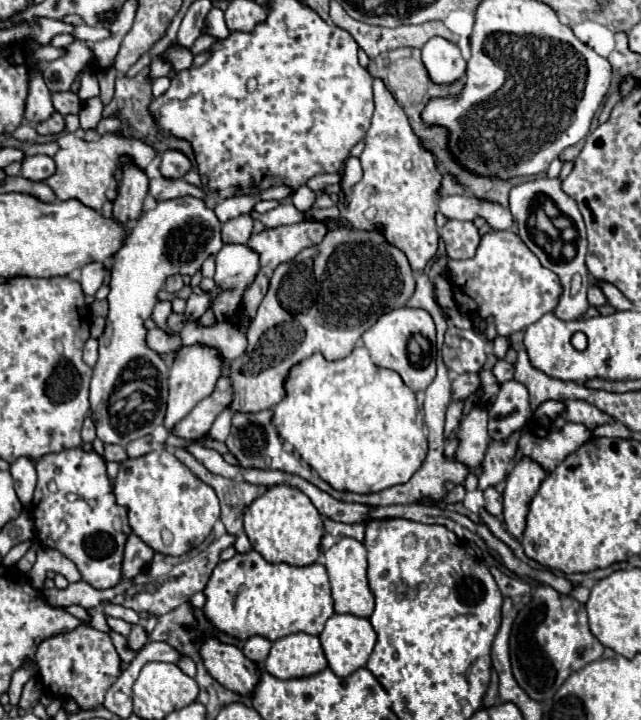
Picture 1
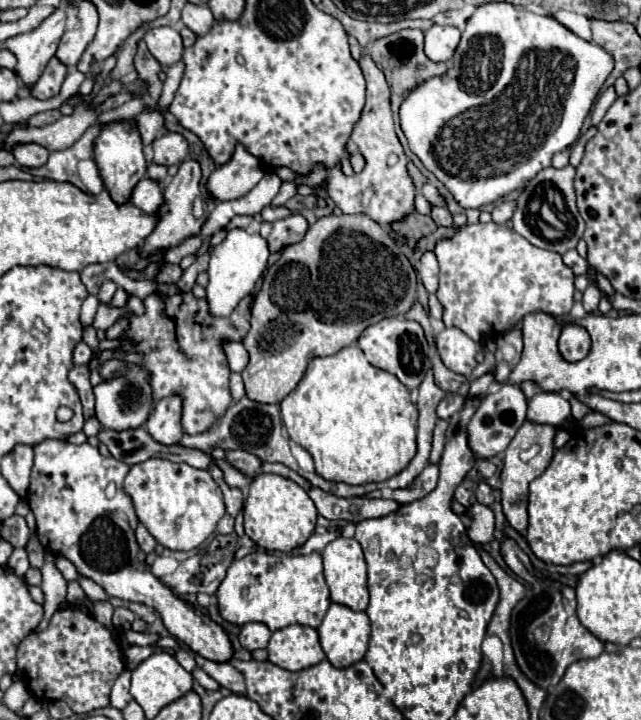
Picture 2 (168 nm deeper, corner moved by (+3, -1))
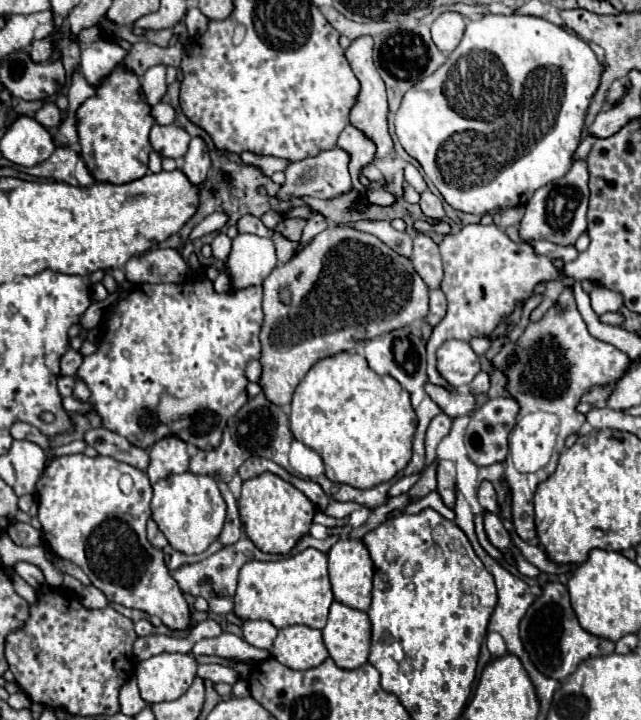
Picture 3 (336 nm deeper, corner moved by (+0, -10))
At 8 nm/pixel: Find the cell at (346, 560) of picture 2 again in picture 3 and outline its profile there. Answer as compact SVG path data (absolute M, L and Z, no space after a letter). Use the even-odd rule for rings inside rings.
M346 539L338 541L330 551L328 551L328 573L330 573L330 583L334 591L334 599L342 605L348 605L358 611L368 611L372 603L372 575L374 575L374 565L368 555L368 549L364 547L362 541L356 539Z

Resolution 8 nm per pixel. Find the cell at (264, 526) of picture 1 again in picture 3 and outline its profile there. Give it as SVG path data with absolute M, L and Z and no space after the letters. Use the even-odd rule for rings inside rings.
M270 473L258 475L242 483L242 495L238 499L238 507L244 531L250 537L250 541L260 551L274 555L290 553L296 547L296 543L310 533L310 525L316 513L316 507L302 491L298 491L292 483Z

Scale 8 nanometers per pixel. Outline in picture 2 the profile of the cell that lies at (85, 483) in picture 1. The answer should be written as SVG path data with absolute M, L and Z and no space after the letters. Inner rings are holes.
M65 440L39 442L35 446L35 464L31 470L31 486L27 492L29 506L37 518L39 542L45 546L45 550L71 560L81 576L87 576L93 582L97 582L109 596L117 596L121 600L131 600L131 602L139 602L139 604L155 608L161 614L165 628L177 640L185 642L193 652L215 662L227 662L233 656L233 650L223 628L215 624L207 614L199 612L193 604L175 596L167 584L163 584L159 578L151 574L151 566L145 562L147 554L139 550L139 544L135 540L135 528L139 524L137 514L135 514L131 498L127 498L127 492L123 490L123 478L127 476L127 470L129 466L125 462L119 462L113 456L101 456L99 450L89 446L87 442L79 446L69 444ZM111 482L117 486L117 494L113 498L107 498L105 488Z

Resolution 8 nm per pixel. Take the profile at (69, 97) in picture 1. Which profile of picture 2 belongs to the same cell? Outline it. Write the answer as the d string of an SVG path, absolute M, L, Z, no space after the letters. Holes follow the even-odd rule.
M51 58L47 70L39 76L39 80L35 84L29 86L29 94L39 98L39 100L47 100L47 98L57 96L67 72L69 70L67 70L67 66L63 66L63 62L59 62L57 58Z

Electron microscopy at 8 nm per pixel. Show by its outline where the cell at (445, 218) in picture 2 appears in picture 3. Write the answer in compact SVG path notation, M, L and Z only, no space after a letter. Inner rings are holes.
M426 191L426 193L420 195L420 209L424 211L426 217L436 219L436 221L442 221L446 217L446 211L442 207L442 201L436 195L432 195L430 191Z

